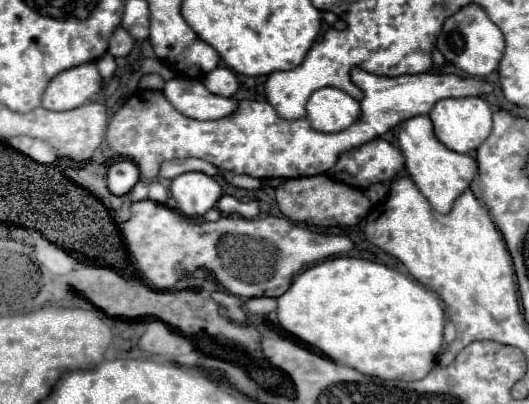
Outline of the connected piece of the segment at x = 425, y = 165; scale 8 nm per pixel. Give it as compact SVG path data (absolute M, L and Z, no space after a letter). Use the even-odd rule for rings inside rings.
M417 115L401 123L399 131L399 149L405 157L405 169L415 181L419 191L427 197L431 207L439 213L449 213L453 201L469 187L471 179L477 173L477 163L471 155L461 155L449 151L435 135L429 115Z

